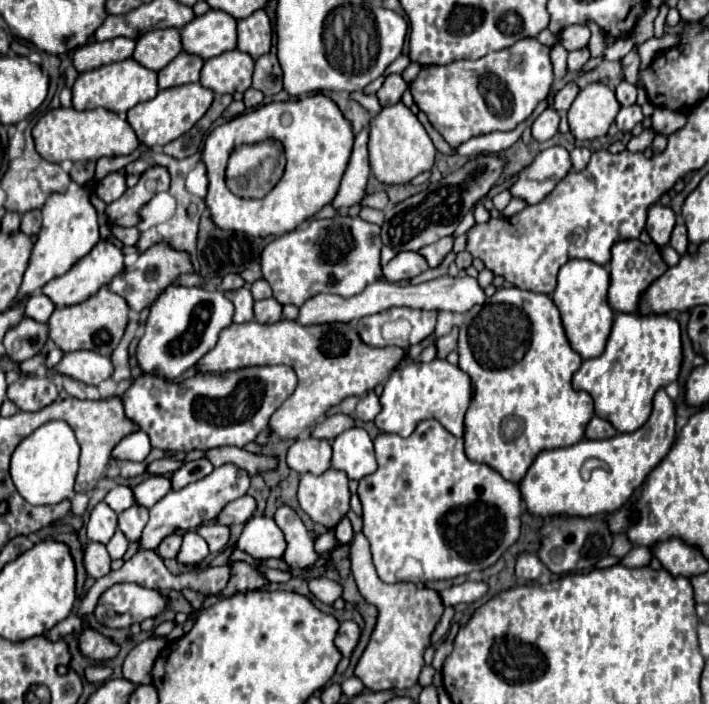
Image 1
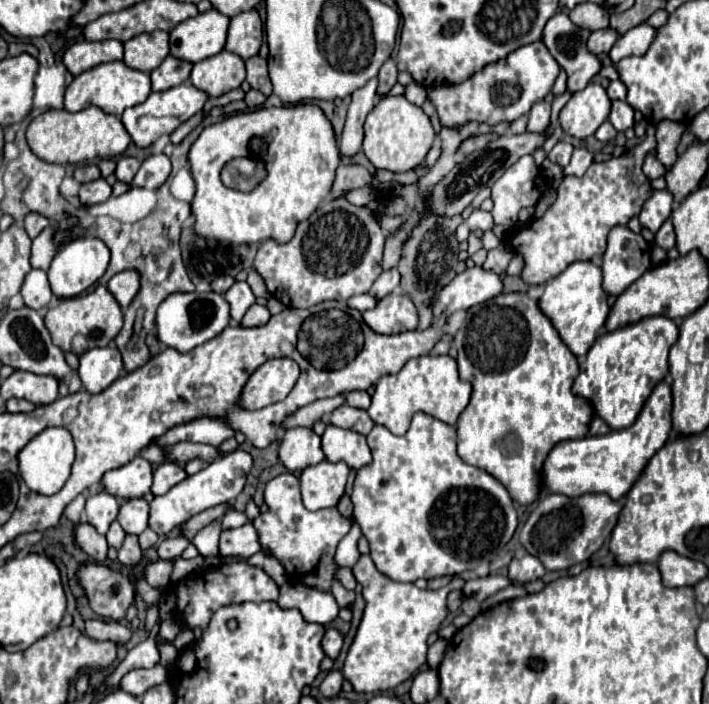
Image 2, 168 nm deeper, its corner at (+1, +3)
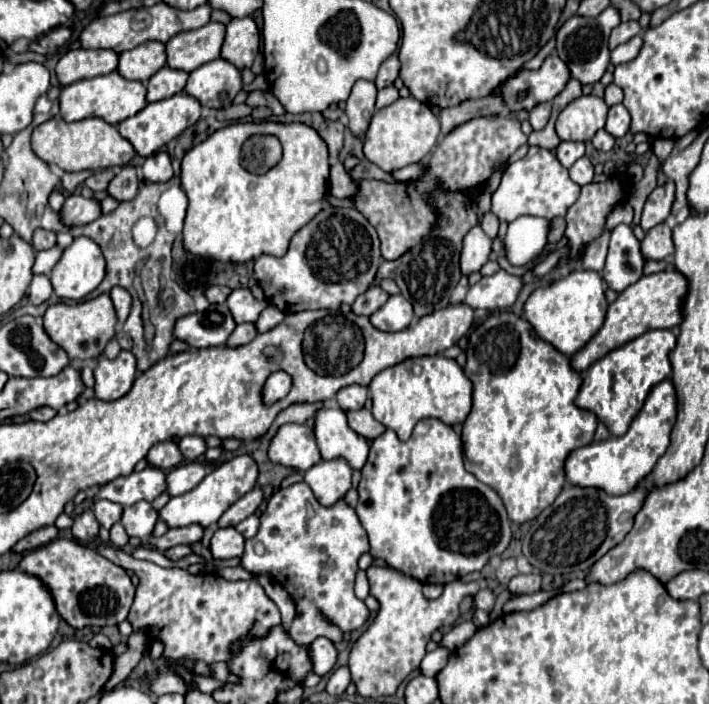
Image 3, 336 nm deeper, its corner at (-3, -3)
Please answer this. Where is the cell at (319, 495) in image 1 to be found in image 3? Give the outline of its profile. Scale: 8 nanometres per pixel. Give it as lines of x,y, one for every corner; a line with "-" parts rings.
345,459
321,461
305,471
305,483
323,507
331,507
351,489
351,467

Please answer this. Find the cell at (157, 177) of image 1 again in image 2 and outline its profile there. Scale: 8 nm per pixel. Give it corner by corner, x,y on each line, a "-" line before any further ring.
165,153
151,155
151,157
147,157
141,163
141,167
139,167
131,187
157,189
169,177
169,173
171,173
171,161
169,161
169,157

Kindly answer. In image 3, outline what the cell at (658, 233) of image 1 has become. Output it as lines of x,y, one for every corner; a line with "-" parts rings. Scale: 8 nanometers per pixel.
667,181
663,187
657,187
645,201
641,215
641,229
649,231
655,225
663,223
671,215
673,201
675,201
675,183

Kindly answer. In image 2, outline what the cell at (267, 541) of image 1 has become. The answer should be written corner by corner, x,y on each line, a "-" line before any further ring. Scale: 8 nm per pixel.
247,523
237,529
225,529
221,533
221,541
219,541
219,555
221,557
229,557
229,555
251,557
259,549
261,549
261,545
259,545
257,531
255,531
253,523

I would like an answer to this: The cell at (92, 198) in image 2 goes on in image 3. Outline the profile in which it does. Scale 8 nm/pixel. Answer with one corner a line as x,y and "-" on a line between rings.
73,193
67,197
61,215
67,225
87,225
101,215
101,203
99,199
85,199
83,195

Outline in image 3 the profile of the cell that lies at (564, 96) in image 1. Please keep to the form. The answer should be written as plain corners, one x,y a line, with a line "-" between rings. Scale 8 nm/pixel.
609,5
601,15
597,17
579,17
579,15
573,15
571,19
567,19
557,35
555,35
555,51
557,55
567,63
569,71
571,71
571,77
577,79
581,85
593,85
597,83
607,65
609,65
609,47
607,47
607,39
609,39
609,33
613,27
617,27
621,23
621,13
617,7

